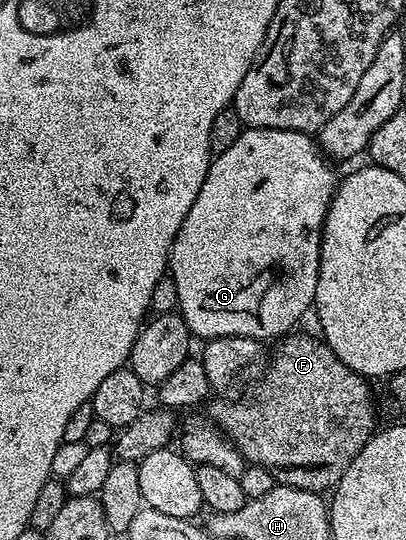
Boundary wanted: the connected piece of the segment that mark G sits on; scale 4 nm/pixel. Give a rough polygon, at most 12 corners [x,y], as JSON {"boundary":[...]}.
{"boundary":[[244,127],[171,247],[200,341],[315,303],[337,187],[308,133]]}

